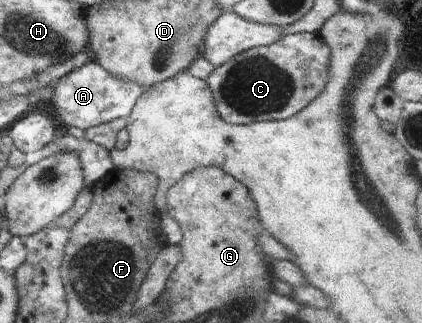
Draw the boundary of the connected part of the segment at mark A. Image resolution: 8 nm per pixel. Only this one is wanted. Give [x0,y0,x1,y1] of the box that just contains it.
[49,56,146,131]

